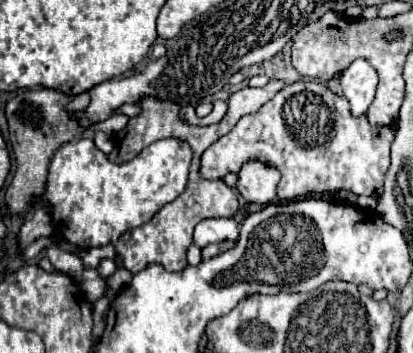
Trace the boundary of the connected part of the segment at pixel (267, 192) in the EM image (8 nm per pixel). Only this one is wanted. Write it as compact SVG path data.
M248 160L238 172L238 192L246 202L270 204L276 198L280 172L276 166L262 160Z

